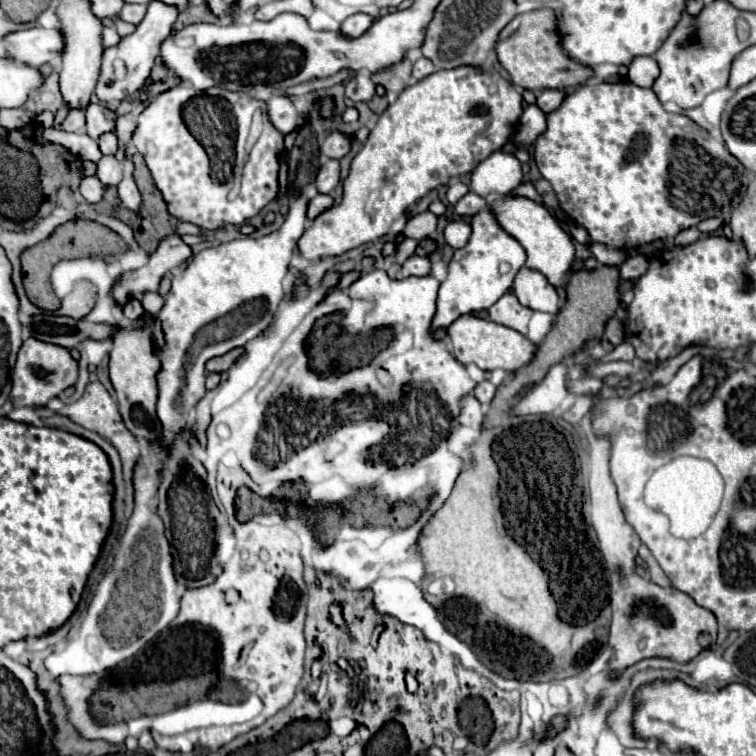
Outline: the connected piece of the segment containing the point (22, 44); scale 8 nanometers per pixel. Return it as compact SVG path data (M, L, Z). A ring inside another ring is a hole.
M42 27L24 29L10 33L6 41L10 43L8 51L10 59L34 67L58 61L64 49L64 37L60 29L42 29Z

